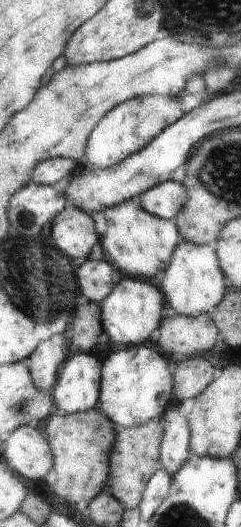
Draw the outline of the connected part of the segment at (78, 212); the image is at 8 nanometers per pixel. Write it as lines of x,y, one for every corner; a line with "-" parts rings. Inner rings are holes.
76,205
54,219
52,237
58,248
76,261
89,260
93,247
101,241
91,213

